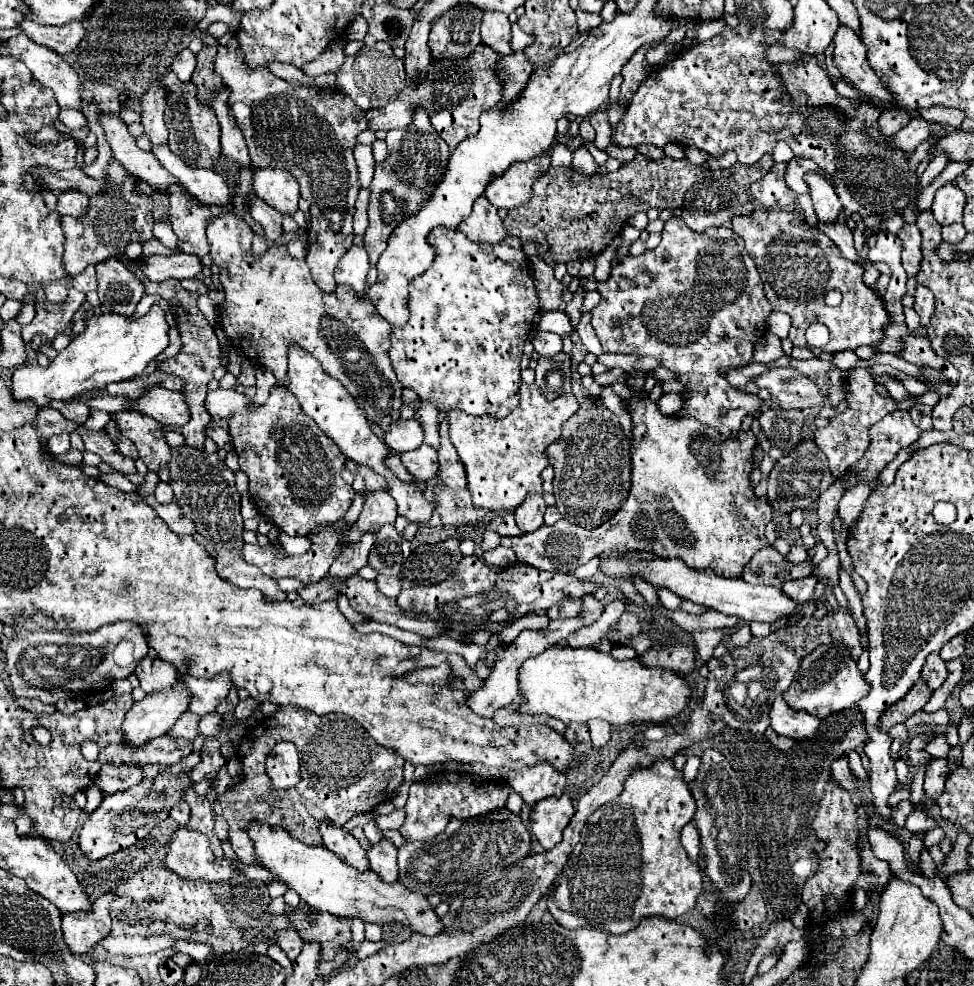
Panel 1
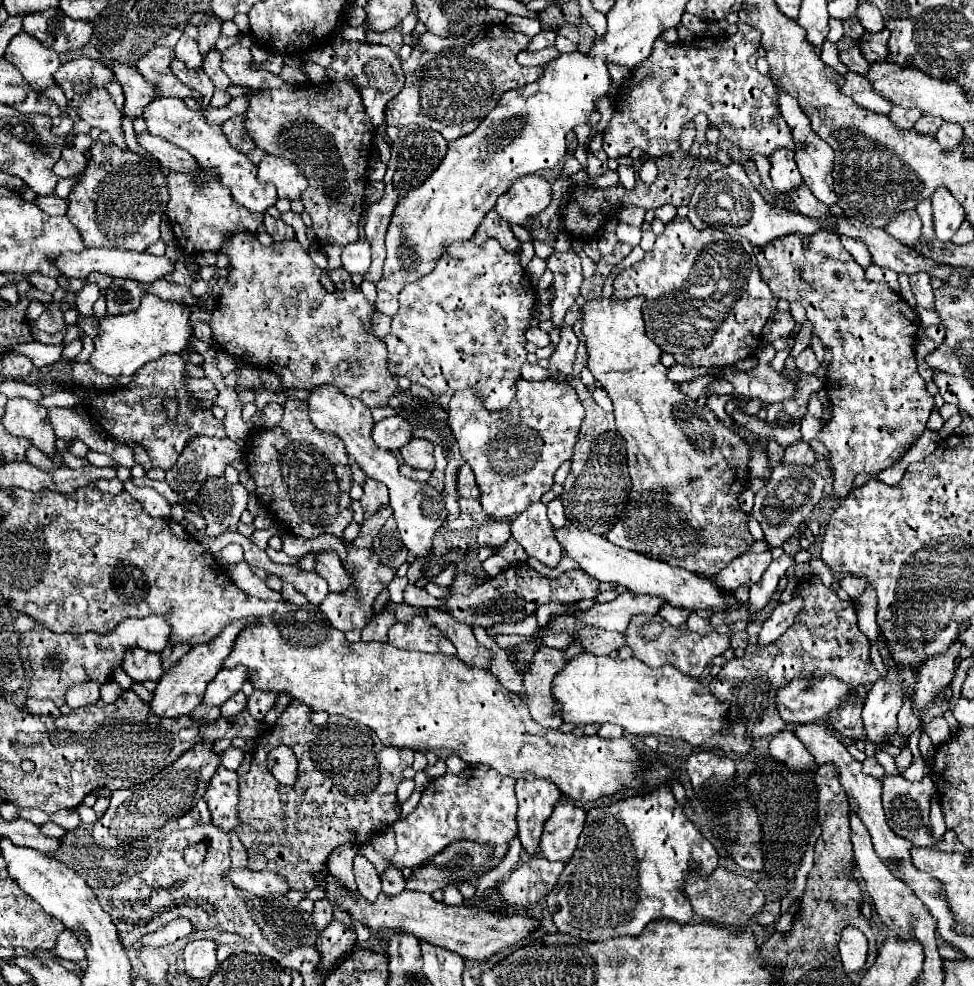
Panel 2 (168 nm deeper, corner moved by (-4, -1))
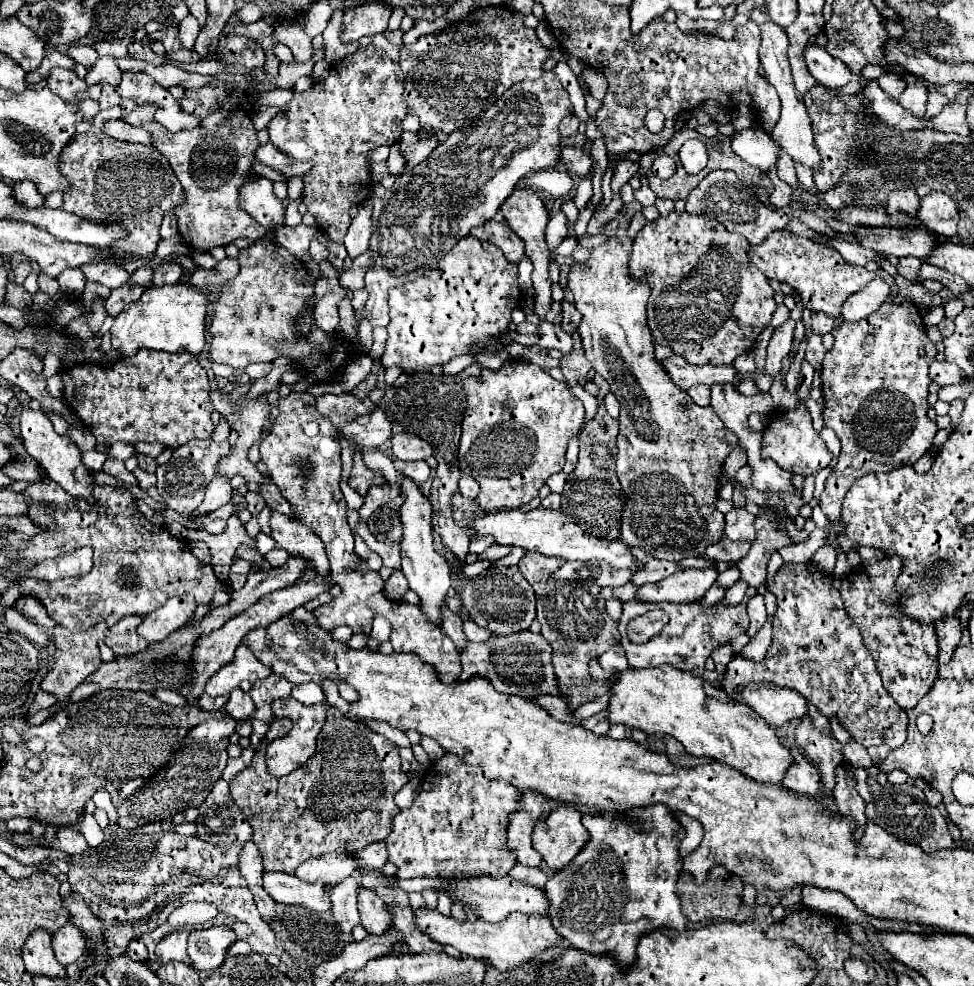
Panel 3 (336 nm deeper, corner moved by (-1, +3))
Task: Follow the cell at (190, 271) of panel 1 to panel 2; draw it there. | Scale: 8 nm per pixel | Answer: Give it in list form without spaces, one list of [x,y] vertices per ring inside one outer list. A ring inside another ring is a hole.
[[[84,249],[80,253],[62,253],[50,257],[50,261],[56,265],[56,269],[68,277],[68,279],[86,279],[90,273],[104,273],[110,277],[120,279],[134,279],[140,283],[152,283],[156,279],[162,279],[166,273],[174,271],[174,265],[166,257],[154,257],[150,253],[136,253],[136,251],[120,251],[120,249]]]

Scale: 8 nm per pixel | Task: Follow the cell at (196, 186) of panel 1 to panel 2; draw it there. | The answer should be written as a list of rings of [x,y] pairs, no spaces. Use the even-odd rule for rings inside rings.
[[[150,133],[136,135],[136,139],[138,139],[138,145],[144,147],[154,159],[158,159],[160,165],[166,171],[192,171],[192,169],[198,169],[196,159],[192,159],[192,155],[188,155],[188,151],[168,143],[166,139],[154,137]]]

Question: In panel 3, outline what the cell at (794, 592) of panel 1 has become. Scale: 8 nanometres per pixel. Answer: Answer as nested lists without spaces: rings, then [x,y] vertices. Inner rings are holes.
[[[769,615],[767,617],[767,621],[765,621],[765,625],[759,629],[759,633],[747,643],[747,647],[741,651],[741,655],[743,657],[747,657],[747,659],[753,659],[753,661],[759,661],[759,659],[763,659],[765,657],[765,653],[767,653],[767,649],[769,649],[769,645],[771,645],[771,637],[773,637],[773,615]]]

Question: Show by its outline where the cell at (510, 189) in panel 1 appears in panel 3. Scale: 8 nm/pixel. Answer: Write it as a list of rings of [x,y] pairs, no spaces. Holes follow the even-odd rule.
[[[515,189],[511,193],[511,197],[505,199],[505,203],[501,205],[501,213],[507,221],[507,225],[525,241],[525,255],[531,259],[533,263],[533,287],[535,287],[535,313],[537,315],[545,315],[551,307],[551,279],[549,279],[549,251],[545,245],[545,227],[549,221],[549,215],[543,207],[543,199],[537,191],[533,189]]]

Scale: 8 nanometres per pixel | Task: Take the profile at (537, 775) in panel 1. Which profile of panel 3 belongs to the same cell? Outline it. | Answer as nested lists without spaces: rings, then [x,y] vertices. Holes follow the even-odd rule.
[[[525,791],[525,795],[519,793],[519,809],[513,811],[509,817],[509,831],[507,831],[507,845],[517,853],[517,863],[527,865],[527,867],[539,867],[541,865],[541,855],[533,849],[531,845],[531,833],[537,823],[537,819],[543,819],[551,811],[551,801],[541,799],[541,795],[533,795],[533,791]]]

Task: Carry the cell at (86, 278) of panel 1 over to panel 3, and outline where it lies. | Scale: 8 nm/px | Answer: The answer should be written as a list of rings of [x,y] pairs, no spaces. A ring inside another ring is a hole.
[[[89,263],[89,265],[83,265],[81,271],[89,281],[101,283],[109,289],[117,289],[129,279],[129,273],[125,269],[113,267],[109,263]]]

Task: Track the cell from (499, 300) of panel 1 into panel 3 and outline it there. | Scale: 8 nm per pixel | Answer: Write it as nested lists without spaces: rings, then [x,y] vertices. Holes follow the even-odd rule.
[[[463,237],[457,241],[457,245],[439,261],[435,269],[429,269],[425,275],[417,277],[415,281],[389,289],[389,315],[391,321],[387,325],[387,347],[381,357],[381,365],[387,367],[401,367],[403,373],[425,373],[433,365],[443,367],[451,359],[471,353],[473,349],[479,349],[481,353],[497,353],[507,351],[513,355],[513,359],[519,359],[525,355],[525,347],[521,343],[503,343],[503,337],[509,335],[511,325],[511,313],[519,307],[521,301],[521,289],[517,283],[517,265],[509,263],[503,257],[503,251],[489,243],[469,237]]]

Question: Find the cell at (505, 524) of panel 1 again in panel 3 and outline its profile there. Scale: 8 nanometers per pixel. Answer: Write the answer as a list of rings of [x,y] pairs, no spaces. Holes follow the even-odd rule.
[[[475,535],[475,537],[471,539],[469,551],[475,553],[475,555],[481,555],[489,545],[493,545],[493,537],[491,537],[491,535]]]

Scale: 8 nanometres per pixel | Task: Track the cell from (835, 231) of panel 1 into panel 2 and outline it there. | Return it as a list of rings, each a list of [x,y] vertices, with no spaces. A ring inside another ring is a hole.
[[[800,185],[796,189],[790,191],[790,199],[792,203],[796,205],[796,209],[802,213],[802,215],[808,215],[812,219],[824,219],[824,215],[830,215],[828,207],[820,201],[814,199],[814,195],[808,191],[808,187]]]

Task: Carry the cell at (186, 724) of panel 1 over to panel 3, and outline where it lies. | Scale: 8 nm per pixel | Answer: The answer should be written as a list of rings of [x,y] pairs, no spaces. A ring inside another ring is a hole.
[[[201,695],[197,701],[197,707],[201,707],[203,711],[219,711],[223,709],[223,705],[227,703],[229,695],[221,695],[221,697],[209,697],[209,695]]]

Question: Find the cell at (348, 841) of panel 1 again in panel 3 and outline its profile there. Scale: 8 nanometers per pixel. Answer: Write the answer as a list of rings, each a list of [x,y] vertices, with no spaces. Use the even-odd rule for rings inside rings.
[[[365,887],[359,891],[359,913],[361,913],[361,925],[367,929],[367,933],[381,935],[389,929],[389,911],[383,903],[383,899]]]

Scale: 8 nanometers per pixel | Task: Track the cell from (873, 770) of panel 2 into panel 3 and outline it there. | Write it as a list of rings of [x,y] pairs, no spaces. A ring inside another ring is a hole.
[[[849,741],[845,747],[843,747],[843,757],[849,761],[849,763],[853,763],[855,767],[871,767],[873,765],[873,759],[869,757],[869,753],[867,753],[867,749],[861,745],[861,743],[857,743],[857,741]]]

